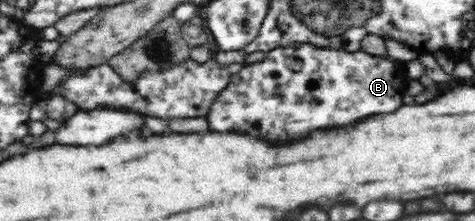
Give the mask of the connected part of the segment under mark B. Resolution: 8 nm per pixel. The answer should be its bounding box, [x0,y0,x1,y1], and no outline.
[208,43,408,141]

